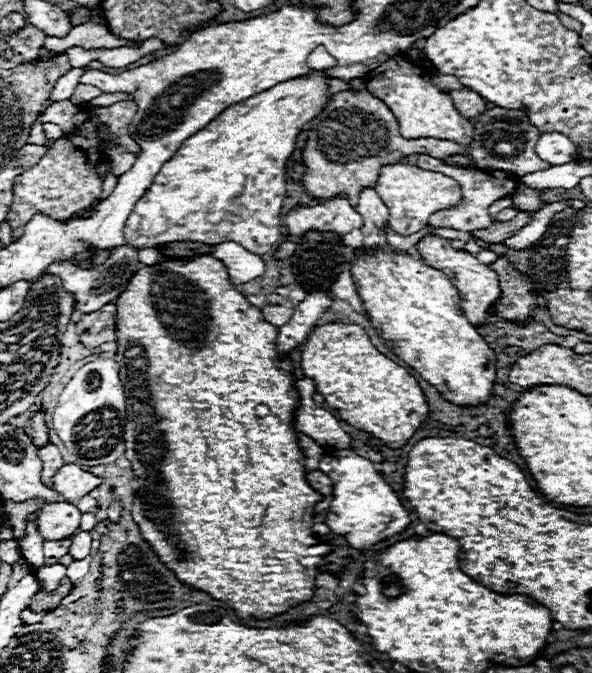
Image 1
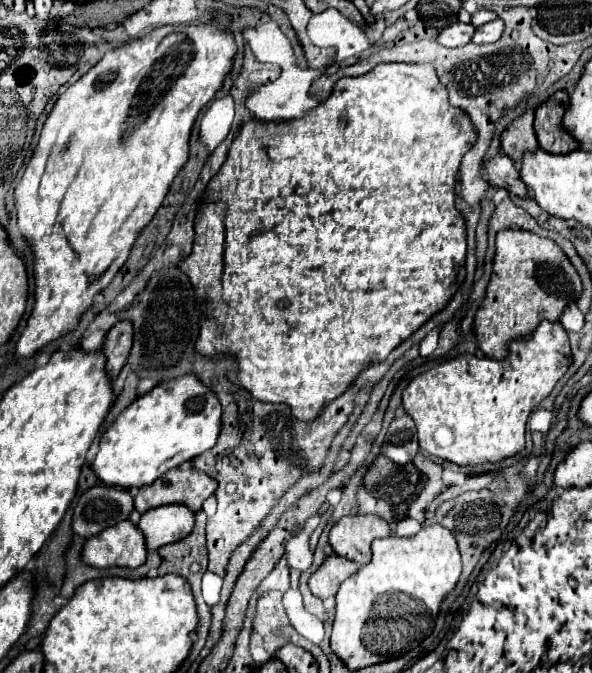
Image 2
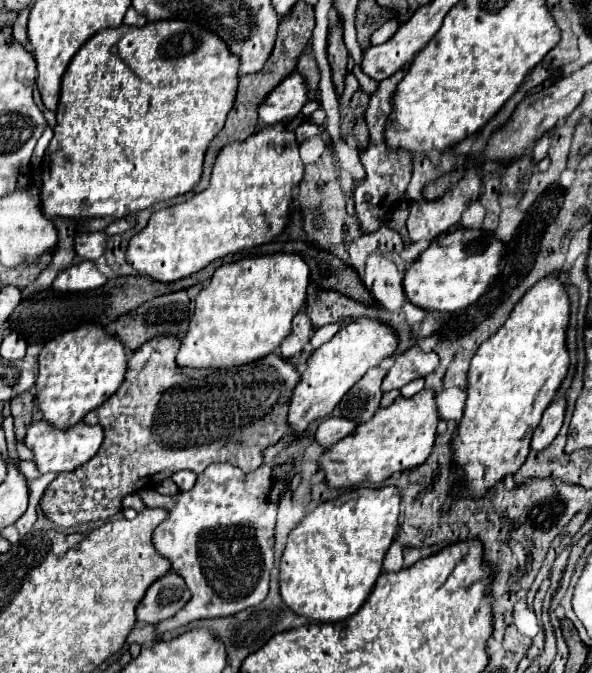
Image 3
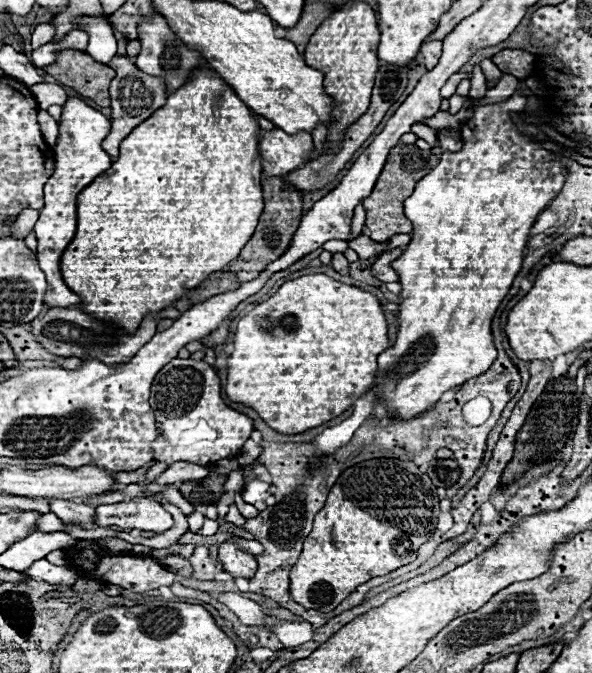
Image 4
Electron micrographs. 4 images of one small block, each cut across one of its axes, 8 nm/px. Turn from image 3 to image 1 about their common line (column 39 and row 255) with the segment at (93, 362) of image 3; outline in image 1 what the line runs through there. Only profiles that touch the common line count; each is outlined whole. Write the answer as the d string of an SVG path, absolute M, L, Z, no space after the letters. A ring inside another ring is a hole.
M378 252L378 254L358 254L352 262L352 276L354 276L354 282L356 282L356 288L358 288L358 296L368 312L368 320L372 322L372 326L378 330L382 342L386 344L388 350L392 350L400 360L404 360L410 368L414 368L428 384L432 384L434 388L438 388L438 392L452 404L456 406L482 406L490 400L492 396L492 388L496 384L496 354L494 350L488 346L488 342L478 334L478 330L468 322L468 318L464 316L462 308L460 308L460 292L452 286L452 282L448 280L448 276L432 266L426 266L424 260L414 260L412 256L408 254L390 254L390 252Z

